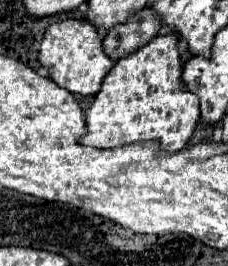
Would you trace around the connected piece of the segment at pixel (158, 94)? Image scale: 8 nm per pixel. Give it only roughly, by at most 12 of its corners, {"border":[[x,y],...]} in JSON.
{"border":[[177,34],[105,76],[83,146],[159,140],[179,152],[199,122]]}

